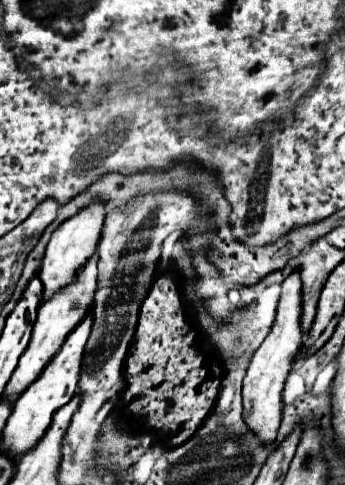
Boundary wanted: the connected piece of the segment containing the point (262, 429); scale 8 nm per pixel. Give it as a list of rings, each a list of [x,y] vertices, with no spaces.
[[[293,269],[293,273],[283,281],[281,299],[277,307],[275,323],[255,351],[247,375],[243,379],[243,417],[247,427],[263,441],[273,443],[277,437],[277,429],[283,415],[283,389],[285,381],[293,369],[295,357],[303,345],[303,329],[301,329],[301,299],[303,299],[303,283],[301,283],[301,269]]]

